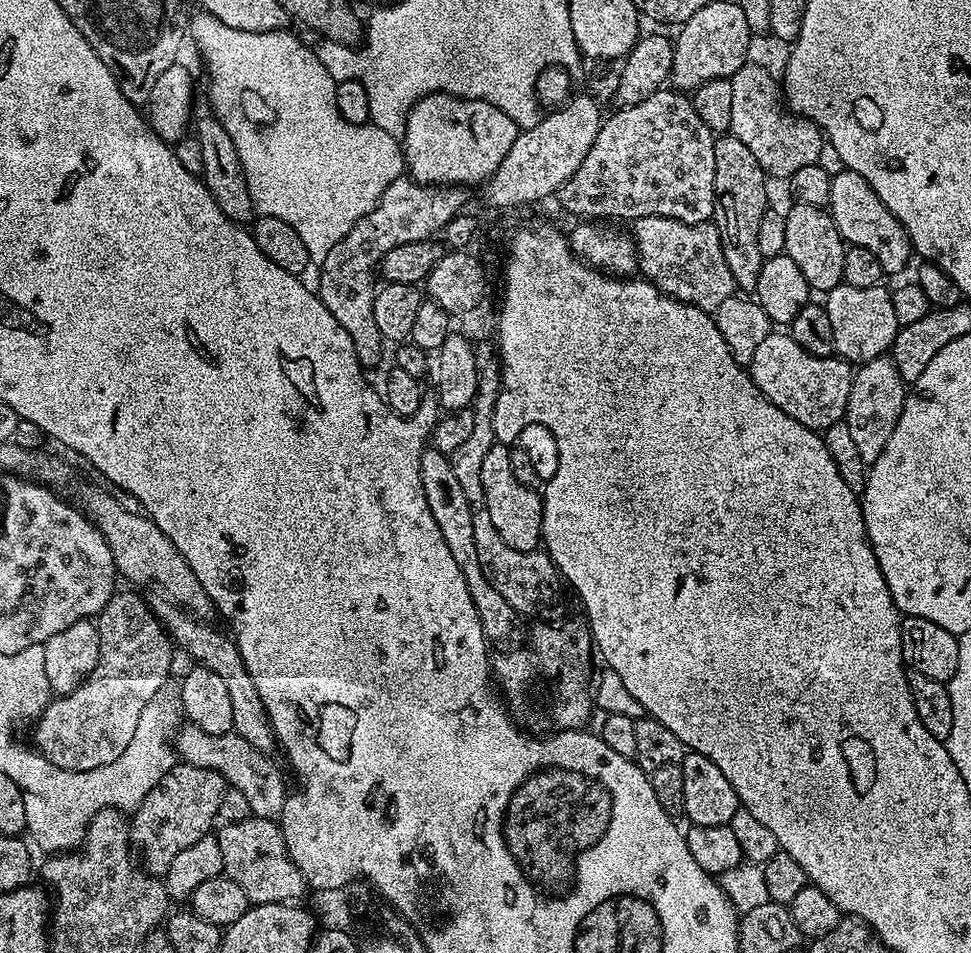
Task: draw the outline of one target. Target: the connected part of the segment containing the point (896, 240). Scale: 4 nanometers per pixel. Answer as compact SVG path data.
M849 168L840 170L838 174L835 173L830 182L830 198L826 208L845 245L870 250L870 254L878 258L878 266L882 266L886 274L902 271L907 266L908 259L913 259L914 249L908 231L885 206L882 198L874 194L870 182L866 182L862 174Z

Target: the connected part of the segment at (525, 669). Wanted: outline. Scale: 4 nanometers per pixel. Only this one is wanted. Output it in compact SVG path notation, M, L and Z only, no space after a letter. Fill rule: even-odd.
M568 620L565 624L540 624L528 636L525 648L512 646L509 652L500 652L491 657L492 675L495 687L502 697L508 715L525 733L551 734L571 732L585 727L588 715L594 712L594 672L592 676L592 656L594 645L587 623Z

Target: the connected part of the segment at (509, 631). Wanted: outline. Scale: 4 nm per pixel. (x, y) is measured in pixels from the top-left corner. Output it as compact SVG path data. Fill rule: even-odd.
M425 447L420 458L420 473L422 474L422 490L426 490L426 506L430 506L430 514L434 514L434 522L438 522L438 530L442 530L442 538L446 538L446 547L450 550L450 555L453 556L454 562L458 562L458 570L462 570L462 578L466 578L466 586L470 590L470 602L474 602L474 610L478 610L478 618L482 622L484 637L489 642L496 642L496 640L519 641L516 640L520 636L519 622L521 623L518 619L518 613L514 610L514 606L510 606L510 602L506 602L506 598L502 598L502 594L498 594L498 590L494 590L492 581L486 578L486 574L478 562L476 531L472 525L470 502L466 502L466 494L454 474L454 466L451 459L445 453L439 452L437 448Z

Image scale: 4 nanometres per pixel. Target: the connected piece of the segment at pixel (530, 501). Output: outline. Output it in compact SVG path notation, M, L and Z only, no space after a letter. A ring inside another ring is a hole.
M504 442L493 443L492 448L482 458L482 490L484 501L490 510L490 522L494 522L494 530L506 542L506 546L514 546L514 550L535 552L541 547L542 514L544 501L541 493L535 488L522 486L518 478L514 478L514 470L510 466L509 445Z

